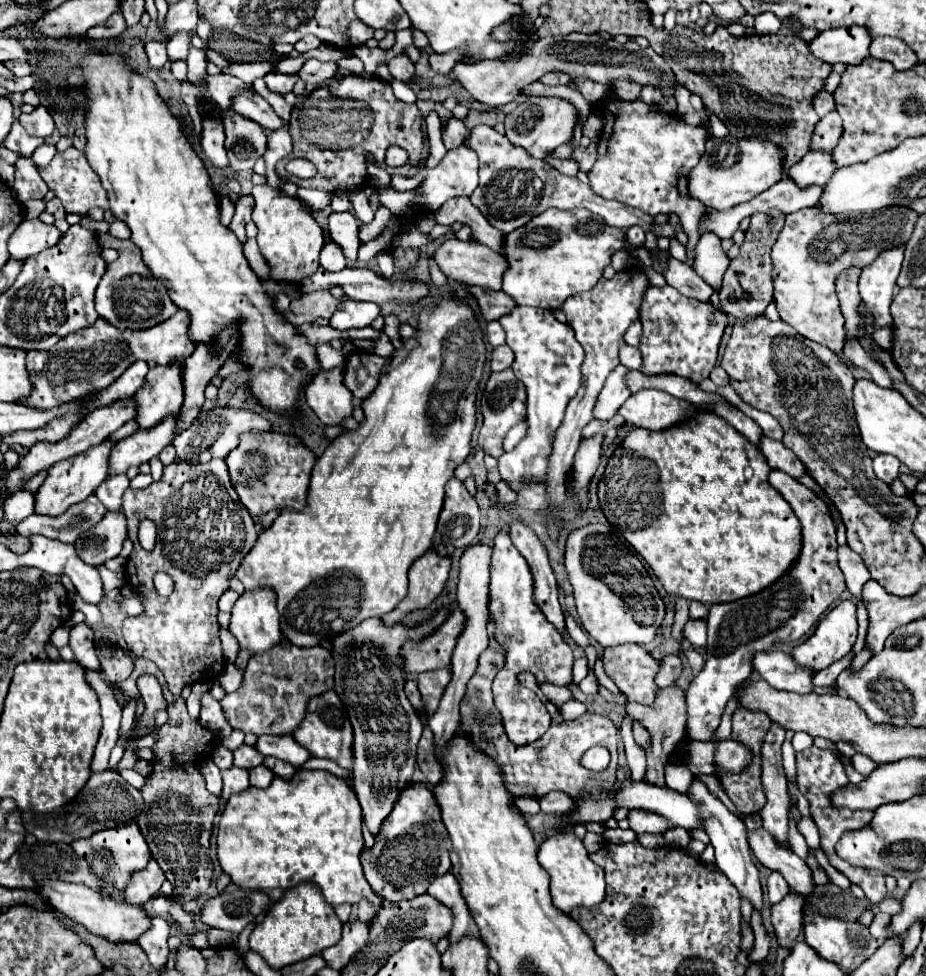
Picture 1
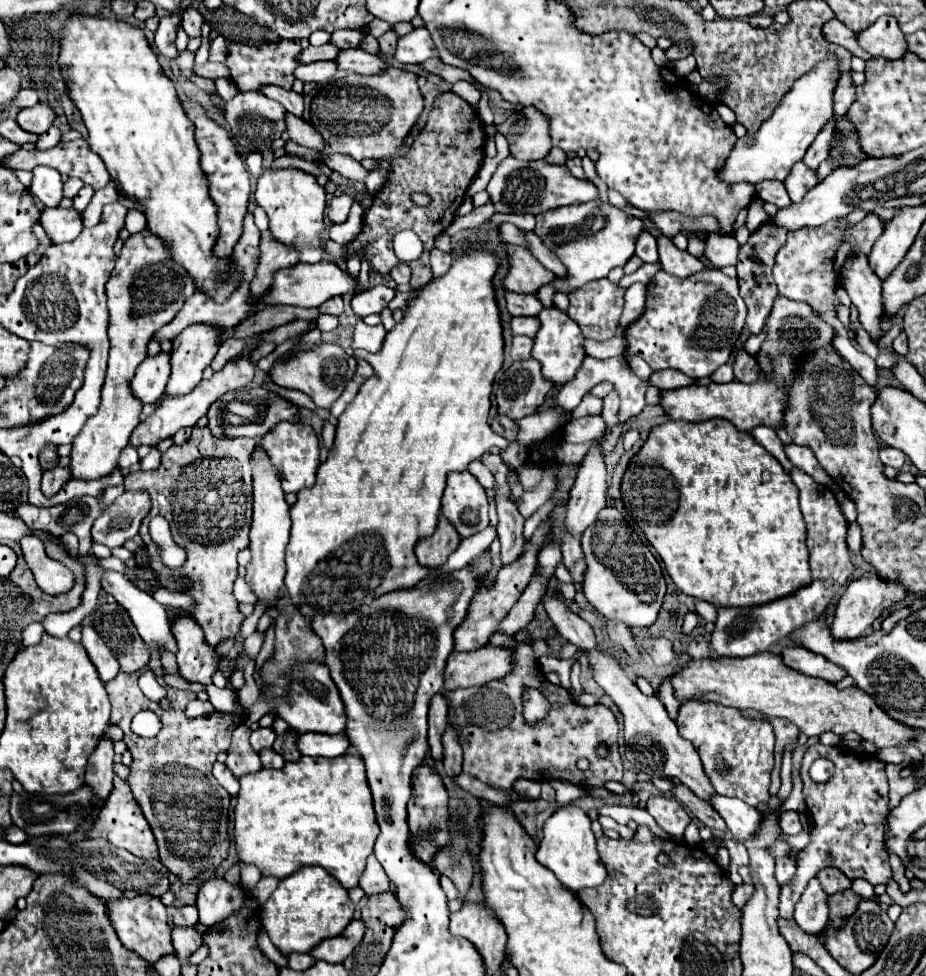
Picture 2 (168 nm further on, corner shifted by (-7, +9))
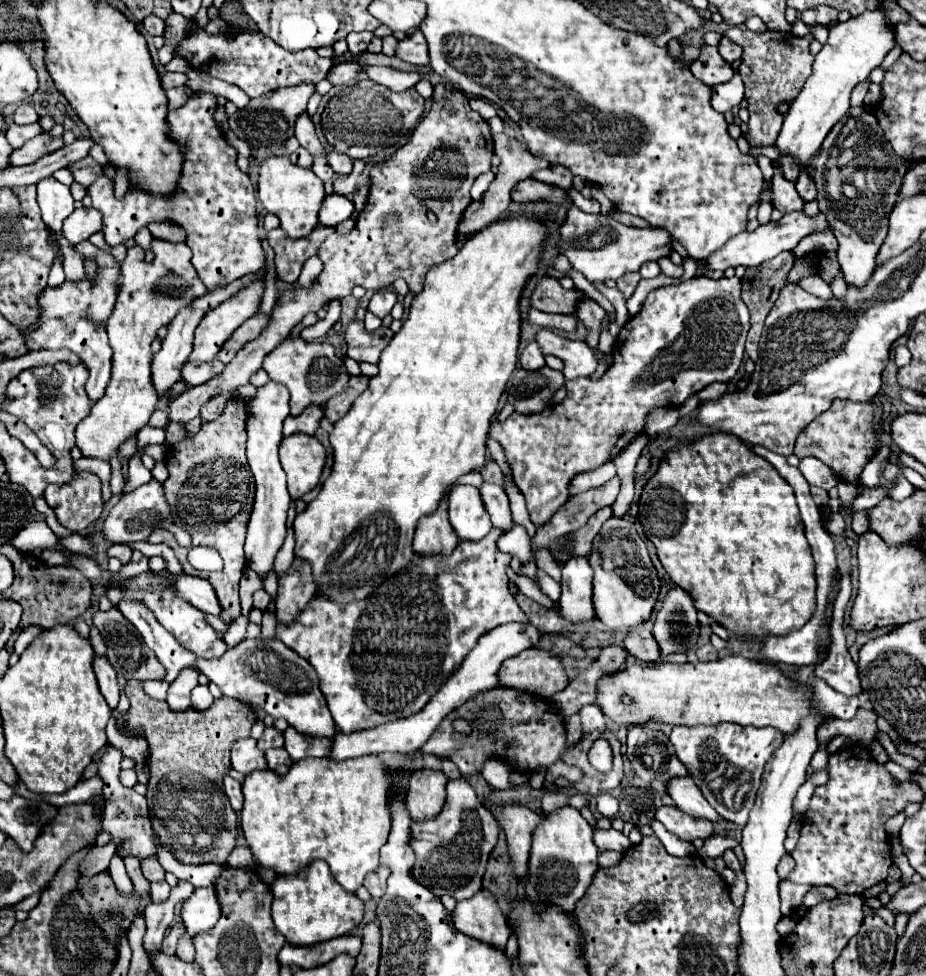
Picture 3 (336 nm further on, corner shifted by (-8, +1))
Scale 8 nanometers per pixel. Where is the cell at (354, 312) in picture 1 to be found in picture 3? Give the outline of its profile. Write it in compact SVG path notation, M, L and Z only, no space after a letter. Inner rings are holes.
M384 289L384 291L376 291L376 293L372 295L368 309L370 309L374 315L378 315L380 319L384 319L386 315L390 315L394 303L396 303L396 293Z

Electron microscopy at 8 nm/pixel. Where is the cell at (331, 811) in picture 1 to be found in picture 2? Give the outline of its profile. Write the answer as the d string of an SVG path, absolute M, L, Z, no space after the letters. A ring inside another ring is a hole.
M357 755L341 757L301 757L295 763L285 763L281 771L261 769L239 779L241 791L235 805L235 847L239 861L257 865L263 875L285 879L305 865L325 867L345 889L353 889L365 871L365 861L373 853L373 843L379 835L375 823L371 791L367 787L365 767Z

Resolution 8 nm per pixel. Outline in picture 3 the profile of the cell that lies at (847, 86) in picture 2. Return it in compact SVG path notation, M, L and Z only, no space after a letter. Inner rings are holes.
M866 79L864 83L858 83L852 91L852 105L864 105L864 97L868 93L868 87L870 87L870 79Z

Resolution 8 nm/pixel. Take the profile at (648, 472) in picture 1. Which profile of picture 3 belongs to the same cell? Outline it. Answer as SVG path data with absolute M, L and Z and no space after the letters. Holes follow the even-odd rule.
M716 433L702 437L690 445L682 445L666 455L666 459L660 463L656 475L646 483L642 497L640 497L640 523L644 525L646 537L656 545L658 557L668 573L668 577L674 583L680 583L686 591L692 591L696 595L696 607L710 615L718 625L728 629L736 635L746 637L770 637L770 635L788 635L788 631L804 627L808 619L812 619L816 611L816 573L814 573L814 559L810 545L804 535L804 527L800 523L800 511L796 505L796 497L792 487L778 475L778 471L766 461L760 459L746 443L736 439L730 433Z

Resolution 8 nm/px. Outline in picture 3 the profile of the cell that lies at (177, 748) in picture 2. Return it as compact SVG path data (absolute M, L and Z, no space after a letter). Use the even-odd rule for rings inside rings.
M128 681L126 695L130 699L128 715L128 731L134 735L136 729L144 729L148 741L148 767L152 771L152 779L148 783L148 811L152 819L152 829L160 837L160 841L174 853L180 863L200 865L200 863L226 863L230 851L236 845L236 813L232 811L228 797L224 795L222 779L230 769L230 747L240 737L250 737L250 727L258 719L254 709L240 703L238 699L230 699L222 695L212 703L210 709L198 711L192 707L184 711L172 711L168 703L156 701L142 691L142 681Z

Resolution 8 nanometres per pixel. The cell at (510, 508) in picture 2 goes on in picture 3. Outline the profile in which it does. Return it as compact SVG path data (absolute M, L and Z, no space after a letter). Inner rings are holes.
M484 483L480 487L480 497L482 497L482 503L484 503L494 527L502 527L506 531L506 529L510 529L514 525L512 515L510 515L508 497L506 497L506 493L504 493L504 489L500 485Z

